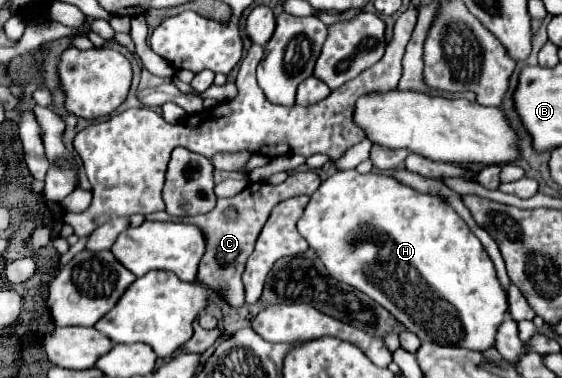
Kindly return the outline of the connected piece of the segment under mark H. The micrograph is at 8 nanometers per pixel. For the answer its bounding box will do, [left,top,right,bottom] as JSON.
[297,169,507,351]

